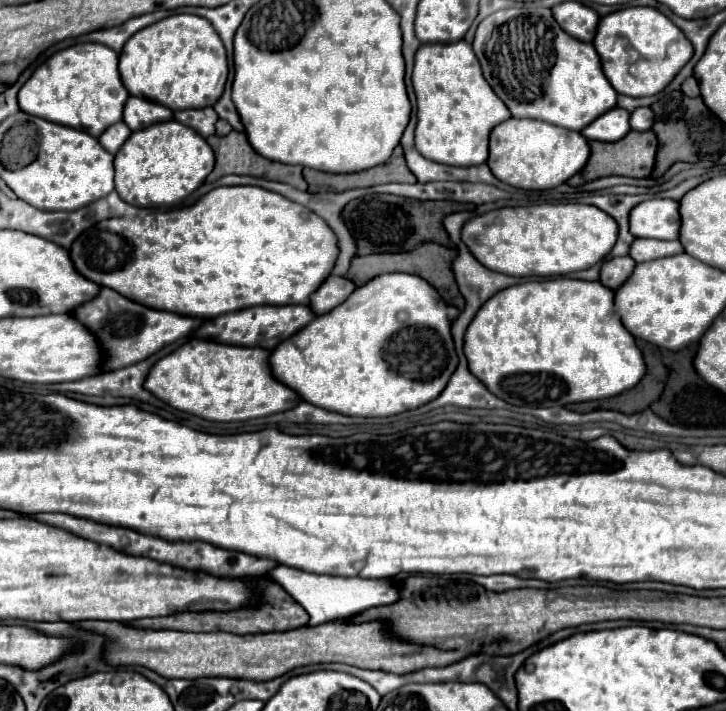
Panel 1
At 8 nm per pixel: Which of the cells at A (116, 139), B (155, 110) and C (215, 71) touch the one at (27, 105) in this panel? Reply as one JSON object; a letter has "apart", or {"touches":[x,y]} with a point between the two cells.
{"A":{"touches":[110,126]},"B":{"touches":[123,107]},"C":{"touches":[120,76]}}

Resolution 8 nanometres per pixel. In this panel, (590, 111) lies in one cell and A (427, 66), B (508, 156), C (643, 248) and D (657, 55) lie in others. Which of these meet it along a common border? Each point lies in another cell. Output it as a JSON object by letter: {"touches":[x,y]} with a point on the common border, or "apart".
{"A":{"touches":[488,83]},"B":{"touches":[547,122]},"C":"apart","D":{"touches":[602,69]}}

